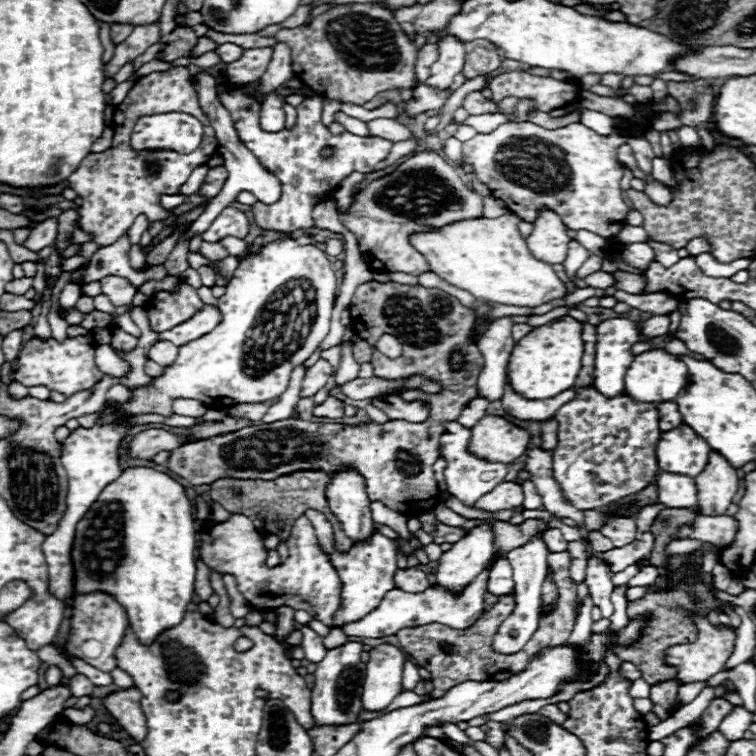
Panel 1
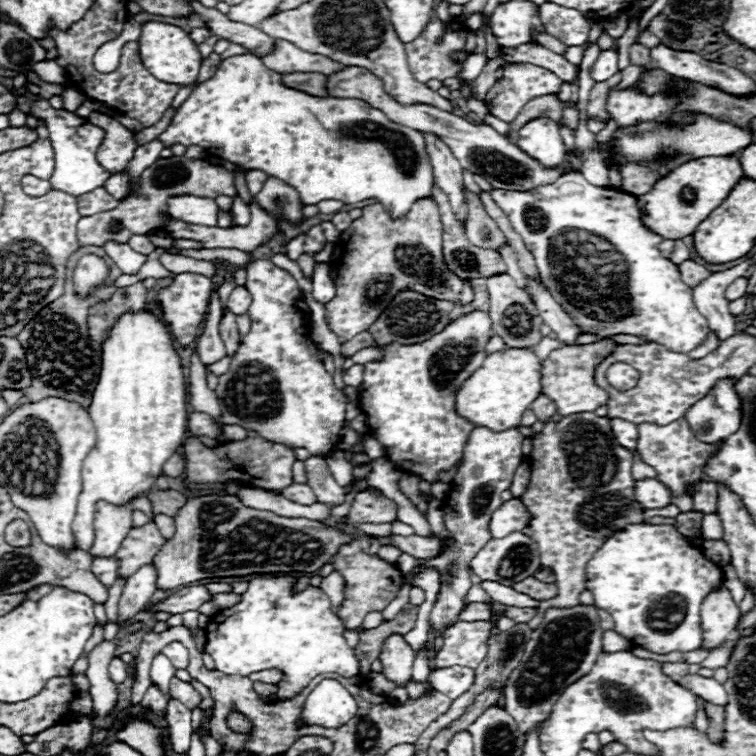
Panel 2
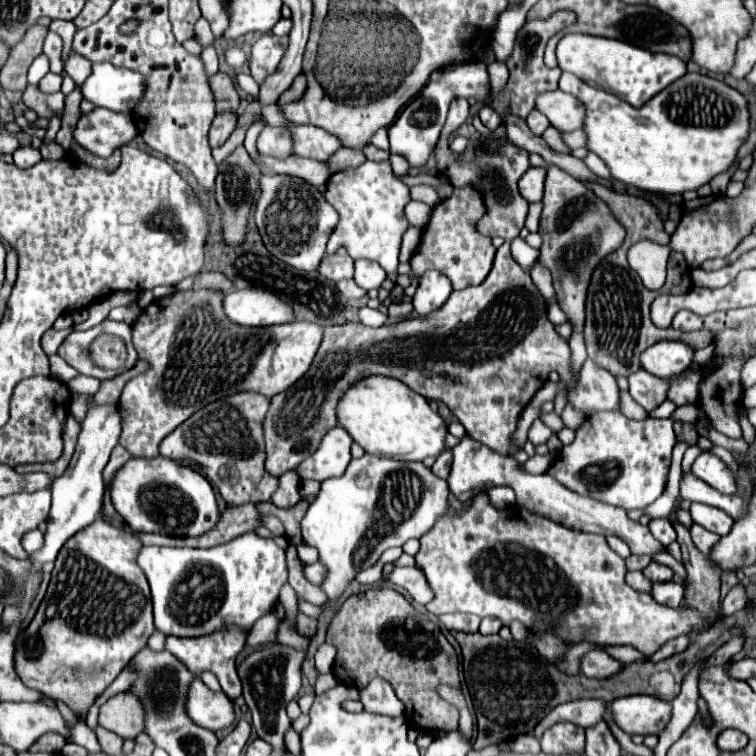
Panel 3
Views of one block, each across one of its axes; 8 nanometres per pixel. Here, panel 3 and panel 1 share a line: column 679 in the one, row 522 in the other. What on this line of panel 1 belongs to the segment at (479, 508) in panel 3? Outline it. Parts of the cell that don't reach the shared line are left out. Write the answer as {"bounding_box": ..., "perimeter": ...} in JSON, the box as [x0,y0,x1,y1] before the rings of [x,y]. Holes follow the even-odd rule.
{"bounding_box":[602,516,636,548],"perimeter":[[[620,516],[602,526],[602,534],[612,540],[616,548],[636,540],[636,520],[630,516]]]}

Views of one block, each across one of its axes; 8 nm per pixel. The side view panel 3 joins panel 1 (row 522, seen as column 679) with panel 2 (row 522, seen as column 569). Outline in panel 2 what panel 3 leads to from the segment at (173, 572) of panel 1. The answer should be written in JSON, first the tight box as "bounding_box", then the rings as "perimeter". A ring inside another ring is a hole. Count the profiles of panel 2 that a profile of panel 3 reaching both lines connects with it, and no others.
{"bounding_box":[72,310,186,552],"perimeter":[[[150,310],[124,312],[112,326],[108,338],[102,342],[102,370],[88,408],[96,430],[96,446],[86,456],[82,468],[82,494],[78,498],[76,516],[72,522],[72,534],[76,548],[88,552],[94,544],[94,506],[98,500],[112,504],[130,502],[134,496],[144,494],[162,474],[162,464],[182,446],[186,432],[186,384],[182,374],[182,362],[174,348],[174,338],[168,326]]]}

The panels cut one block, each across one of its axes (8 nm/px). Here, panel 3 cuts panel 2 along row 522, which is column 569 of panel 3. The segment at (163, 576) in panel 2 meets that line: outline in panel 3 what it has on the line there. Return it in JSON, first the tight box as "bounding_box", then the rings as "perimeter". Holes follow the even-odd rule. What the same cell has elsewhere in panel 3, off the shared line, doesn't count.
{"bounding_box":[538,166,626,332],"perimeter":[[[548,166],[548,176],[546,176],[546,188],[544,188],[542,202],[544,202],[544,210],[542,210],[538,232],[540,232],[544,242],[540,246],[538,262],[544,268],[550,270],[552,284],[554,284],[554,290],[556,290],[556,302],[560,304],[560,308],[566,314],[568,322],[572,324],[572,328],[576,332],[582,332],[584,330],[586,286],[590,286],[590,274],[592,274],[594,268],[598,268],[598,260],[604,260],[604,256],[608,256],[610,252],[620,248],[620,244],[626,236],[626,230],[622,228],[622,224],[616,224],[614,214],[610,212],[610,208],[606,208],[606,204],[600,206],[602,200],[598,200],[598,196],[594,196],[594,192],[590,192],[590,188],[586,188],[586,184],[572,178],[564,170],[558,170],[556,166]]]}

